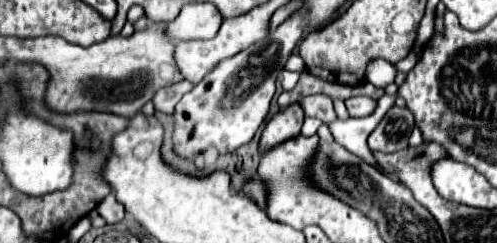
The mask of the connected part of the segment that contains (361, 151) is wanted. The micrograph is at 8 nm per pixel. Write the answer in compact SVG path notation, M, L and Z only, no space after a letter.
M382 95L378 99L378 107L376 107L376 111L372 115L368 115L364 119L352 119L350 117L350 119L344 119L344 121L342 119L332 121L330 123L330 131L332 131L334 139L342 147L346 147L348 151L352 151L354 155L358 155L360 159L364 159L368 165L380 169L376 157L372 155L372 151L366 145L366 139L376 129L378 121L382 121L382 117L386 115L386 111L394 105L394 101L396 101L396 95Z

